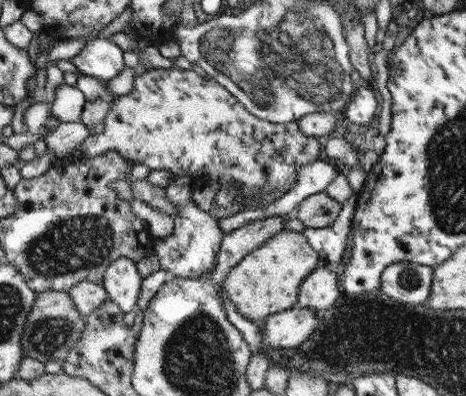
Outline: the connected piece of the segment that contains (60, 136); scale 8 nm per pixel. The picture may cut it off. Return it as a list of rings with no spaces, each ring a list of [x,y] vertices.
[[[83,121],[61,123],[53,128],[51,132],[45,134],[42,138],[49,151],[53,151],[55,156],[63,157],[75,148],[79,147],[87,136],[95,134],[89,129]]]

